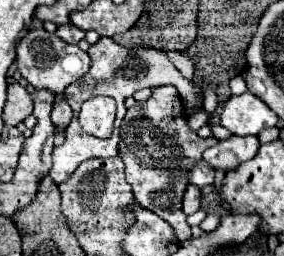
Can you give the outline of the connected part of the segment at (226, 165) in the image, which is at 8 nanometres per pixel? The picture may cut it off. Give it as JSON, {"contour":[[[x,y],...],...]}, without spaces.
{"contour":[[[231,136],[229,140],[217,142],[213,148],[207,148],[207,152],[203,152],[203,160],[207,164],[211,164],[215,170],[233,170],[237,168],[241,162],[251,160],[257,154],[259,148],[259,140],[257,136]]]}

